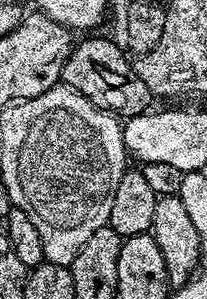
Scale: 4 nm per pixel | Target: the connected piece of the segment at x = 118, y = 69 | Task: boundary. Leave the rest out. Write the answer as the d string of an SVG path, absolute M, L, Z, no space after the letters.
M96 36L85 37L88 38L85 42L77 41L73 45L60 73L63 85L90 100L90 104L94 104L99 110L107 110L109 114L117 115L121 119L127 120L136 114L145 113L153 105L151 102L154 102L154 96L150 88L142 84L129 55L123 49L120 51L108 38L92 37Z

